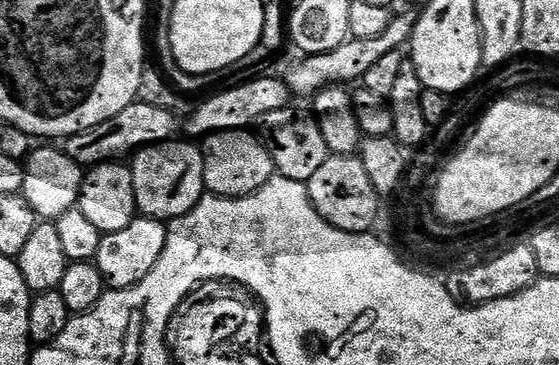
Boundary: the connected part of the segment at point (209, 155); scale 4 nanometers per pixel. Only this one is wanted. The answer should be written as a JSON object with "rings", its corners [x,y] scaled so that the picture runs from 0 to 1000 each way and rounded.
{"rings":[[[454,359],[381,362],[361,386],[363,510],[376,534],[426,542],[465,526],[494,479],[492,447],[476,395]]]}

